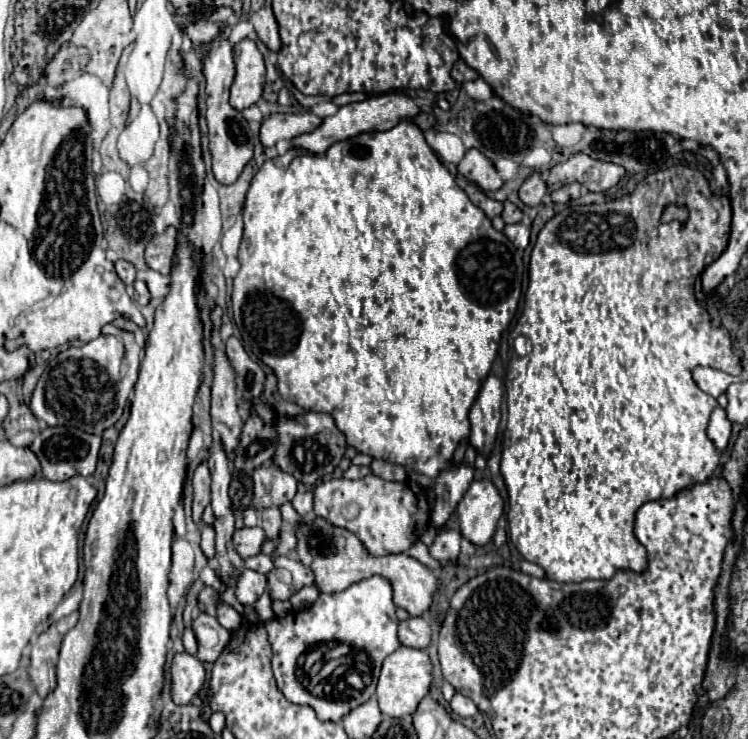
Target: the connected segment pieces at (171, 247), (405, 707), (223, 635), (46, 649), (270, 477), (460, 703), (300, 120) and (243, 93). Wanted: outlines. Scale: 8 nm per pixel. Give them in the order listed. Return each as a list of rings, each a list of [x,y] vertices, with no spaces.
[[[169,226],[163,234],[153,236],[153,240],[147,244],[145,250],[147,266],[161,274],[171,274],[175,248],[177,248],[177,228]]]
[[[399,646],[393,654],[383,660],[379,682],[377,682],[377,700],[383,716],[401,718],[405,714],[413,714],[421,698],[429,692],[433,682],[429,654],[425,650],[415,650],[409,646]]]
[[[201,612],[193,620],[193,632],[197,638],[197,658],[201,662],[215,662],[225,644],[229,642],[229,630],[225,630],[215,616]]]
[[[73,612],[57,622],[53,622],[43,634],[39,634],[37,644],[31,650],[31,664],[29,664],[29,678],[41,698],[45,698],[55,688],[55,666],[59,658],[59,646],[63,634],[71,630],[77,622],[79,614]]]
[[[265,464],[253,472],[251,504],[255,510],[281,506],[283,502],[293,500],[295,492],[297,492],[295,478],[287,472],[281,472],[273,464]]]
[[[455,692],[455,696],[453,696],[453,700],[449,702],[451,704],[451,710],[455,712],[455,714],[459,714],[459,716],[475,716],[479,710],[477,710],[477,706],[473,704],[473,700],[471,698],[467,698],[467,696],[463,696],[463,694],[459,694],[459,692]]]
[[[289,112],[271,114],[261,122],[259,140],[263,146],[275,146],[277,140],[293,140],[305,132],[313,132],[321,124],[321,118],[313,112]]]
[[[249,38],[237,42],[233,46],[233,52],[235,52],[237,76],[235,82],[231,84],[231,106],[235,110],[243,110],[255,104],[263,94],[265,64],[255,42]]]

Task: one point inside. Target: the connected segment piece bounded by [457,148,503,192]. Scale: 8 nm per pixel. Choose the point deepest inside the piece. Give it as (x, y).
(475, 167)

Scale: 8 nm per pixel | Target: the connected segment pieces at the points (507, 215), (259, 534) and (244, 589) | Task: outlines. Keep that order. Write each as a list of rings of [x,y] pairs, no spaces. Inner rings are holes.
[[[505,202],[505,210],[503,210],[501,218],[503,218],[503,222],[505,222],[505,224],[517,224],[517,222],[521,222],[523,212],[521,212],[521,210],[519,210],[515,204]]]
[[[257,526],[257,528],[239,528],[235,530],[233,534],[233,546],[235,546],[235,552],[241,556],[241,558],[249,558],[249,556],[255,556],[261,552],[261,544],[265,540],[265,532]]]
[[[245,568],[243,574],[237,578],[235,596],[243,606],[251,606],[265,592],[265,588],[267,588],[267,576]]]

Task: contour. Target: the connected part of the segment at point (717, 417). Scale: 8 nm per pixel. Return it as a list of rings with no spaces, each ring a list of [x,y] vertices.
[[[713,412],[709,418],[709,426],[707,426],[707,436],[709,440],[717,446],[717,454],[725,454],[727,444],[729,444],[729,436],[731,436],[731,422],[727,420],[725,412]]]

